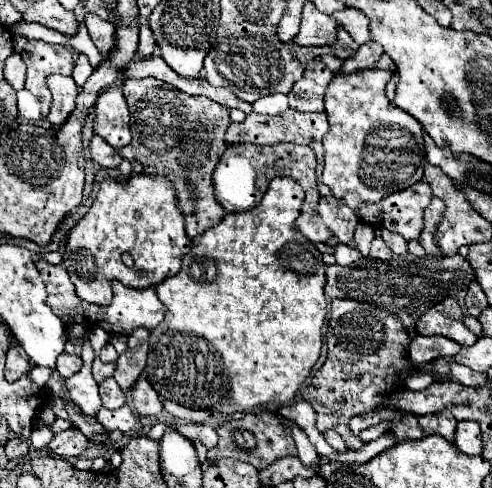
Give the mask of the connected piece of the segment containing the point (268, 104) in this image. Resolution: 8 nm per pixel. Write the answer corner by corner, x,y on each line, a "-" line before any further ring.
274,92
274,94
268,94
268,96
262,96
262,98
254,100
252,108
258,114
270,114
270,116
280,114
288,108
288,96
282,94
282,92

